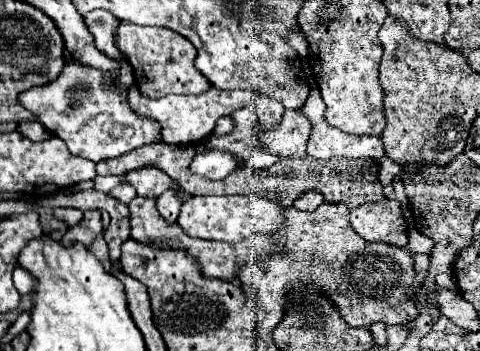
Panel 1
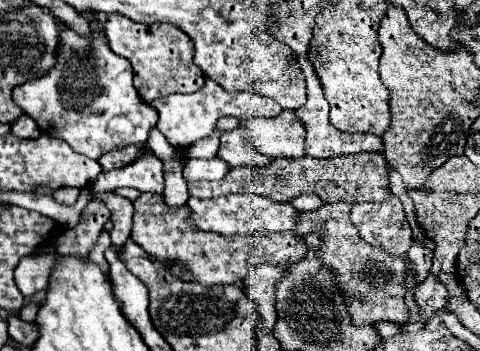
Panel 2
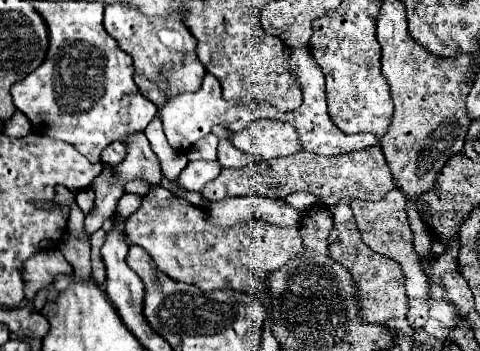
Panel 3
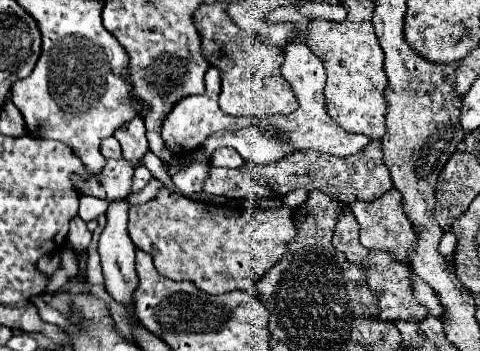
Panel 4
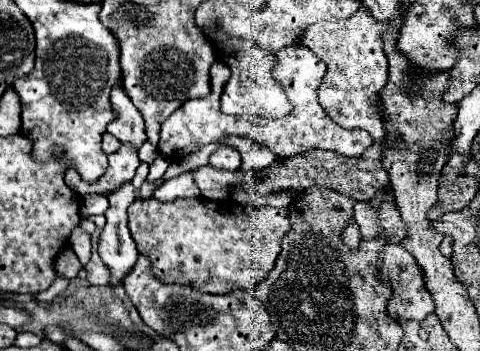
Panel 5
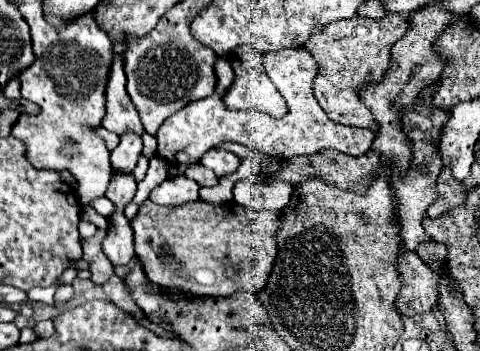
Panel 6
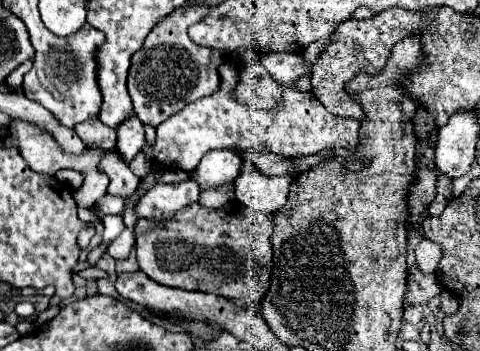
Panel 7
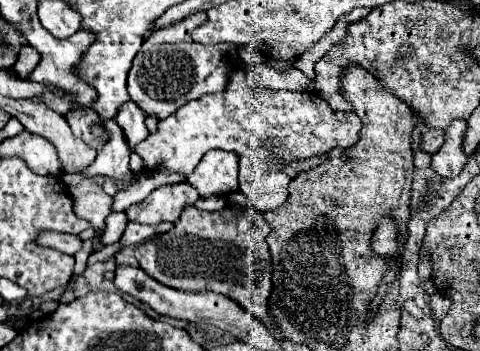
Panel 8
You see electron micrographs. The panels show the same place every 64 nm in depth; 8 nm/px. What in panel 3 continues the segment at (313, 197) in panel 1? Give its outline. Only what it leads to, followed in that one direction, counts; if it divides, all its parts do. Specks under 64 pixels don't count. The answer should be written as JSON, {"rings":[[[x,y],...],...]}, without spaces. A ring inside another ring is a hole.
{"rings":[[[294,192],[292,196],[286,198],[286,202],[288,202],[292,208],[300,210],[300,212],[318,206],[318,198],[316,198],[314,194],[308,194],[308,192]]]}

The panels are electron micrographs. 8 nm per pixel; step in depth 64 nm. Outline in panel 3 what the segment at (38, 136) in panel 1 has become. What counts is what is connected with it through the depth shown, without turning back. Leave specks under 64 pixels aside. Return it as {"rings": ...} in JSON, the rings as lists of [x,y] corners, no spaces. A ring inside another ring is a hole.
{"rings":[[[16,112],[10,120],[6,120],[6,126],[4,126],[6,136],[28,136],[32,132],[34,132],[34,128],[22,112]]]}

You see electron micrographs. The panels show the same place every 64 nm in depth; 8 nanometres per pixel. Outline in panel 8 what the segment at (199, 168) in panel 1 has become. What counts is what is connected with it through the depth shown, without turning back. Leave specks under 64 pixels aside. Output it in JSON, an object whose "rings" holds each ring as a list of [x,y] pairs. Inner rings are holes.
{"rings":[[[186,182],[186,184],[172,184],[160,186],[152,190],[142,202],[132,204],[126,214],[128,220],[140,224],[160,224],[160,222],[176,222],[180,212],[194,204],[200,194]]]}

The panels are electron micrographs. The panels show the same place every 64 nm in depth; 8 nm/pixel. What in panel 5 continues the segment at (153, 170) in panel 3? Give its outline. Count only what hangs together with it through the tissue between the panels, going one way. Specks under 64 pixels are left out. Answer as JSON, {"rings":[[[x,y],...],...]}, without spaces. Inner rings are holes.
{"rings":[[[116,86],[112,90],[110,100],[118,118],[108,124],[108,132],[114,134],[118,140],[122,140],[122,144],[132,144],[132,148],[140,150],[140,146],[146,142],[146,134],[144,134],[144,120],[138,108],[126,96],[122,86],[120,88]]]}

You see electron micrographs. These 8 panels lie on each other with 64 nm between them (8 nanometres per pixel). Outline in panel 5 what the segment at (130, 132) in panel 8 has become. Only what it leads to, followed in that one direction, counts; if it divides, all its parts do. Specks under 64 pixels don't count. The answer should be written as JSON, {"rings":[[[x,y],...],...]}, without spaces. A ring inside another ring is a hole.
{"rings":[[[122,146],[120,152],[108,156],[108,168],[96,184],[86,184],[76,170],[66,172],[66,184],[78,190],[80,194],[104,194],[112,192],[112,188],[120,188],[120,184],[128,184],[134,178],[134,172],[138,168],[140,160],[138,154],[130,146]]]}

